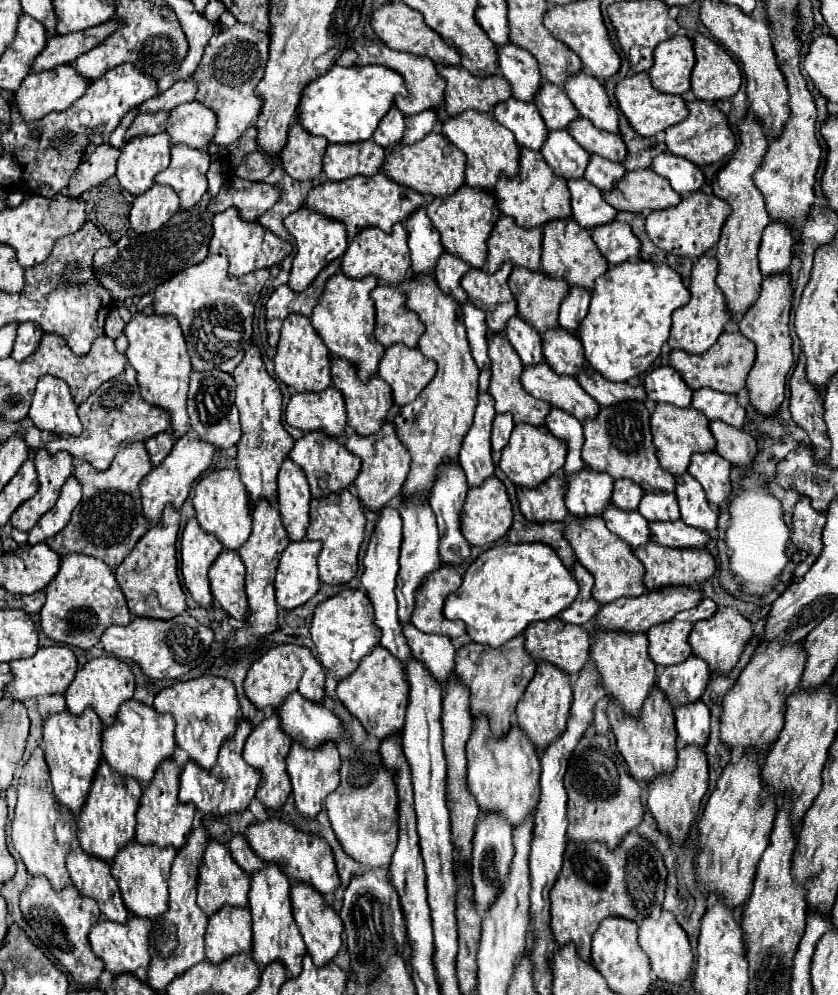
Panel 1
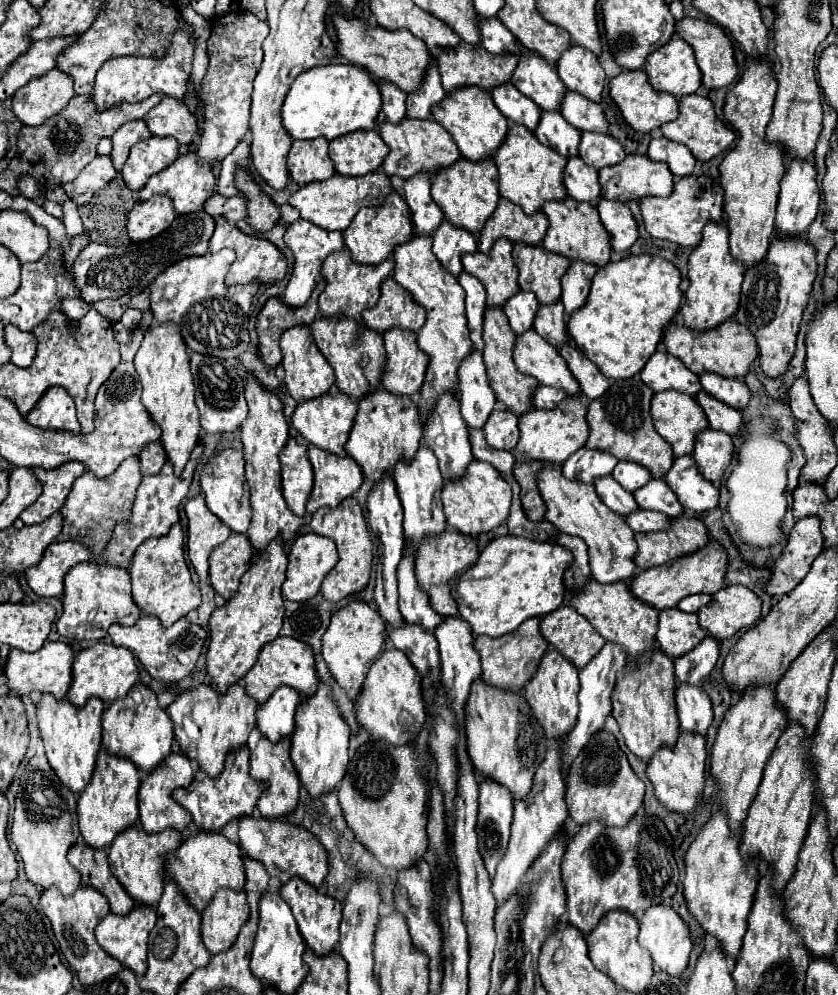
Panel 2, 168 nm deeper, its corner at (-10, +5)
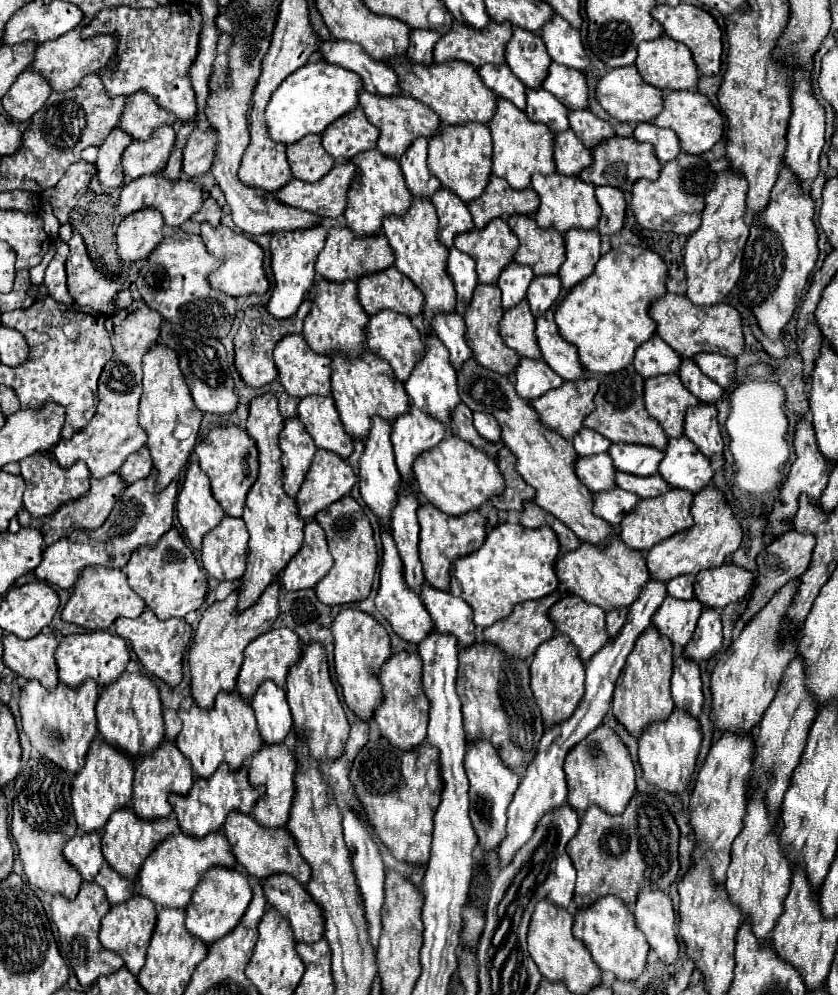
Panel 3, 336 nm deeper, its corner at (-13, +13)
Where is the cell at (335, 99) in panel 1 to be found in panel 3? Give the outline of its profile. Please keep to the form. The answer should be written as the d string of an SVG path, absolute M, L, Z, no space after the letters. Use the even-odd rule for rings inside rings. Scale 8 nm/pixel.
M325 60L305 64L295 74L287 76L287 80L273 92L271 102L267 104L267 126L269 136L275 142L293 144L307 134L321 134L329 124L345 116L347 112L359 106L359 94L363 92L363 82L359 74L329 64Z

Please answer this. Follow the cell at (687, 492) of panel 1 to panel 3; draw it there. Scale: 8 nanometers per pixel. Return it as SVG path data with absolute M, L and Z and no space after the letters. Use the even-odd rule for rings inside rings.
M687 436L669 438L665 458L659 464L659 474L671 488L689 490L691 494L703 490L713 478L709 458L703 456L699 448L687 440Z

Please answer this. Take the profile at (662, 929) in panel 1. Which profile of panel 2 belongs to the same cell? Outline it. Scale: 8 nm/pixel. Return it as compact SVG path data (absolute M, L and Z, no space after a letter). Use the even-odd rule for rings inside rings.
M658 904L658 906L650 906L648 910L642 912L642 916L638 918L640 924L640 932L638 932L638 944L642 948L646 948L654 960L654 964L661 971L668 972L672 976L678 976L684 972L684 968L688 966L688 956L692 952L692 940L688 934L688 926L684 924L684 920L672 910L672 906L668 904Z

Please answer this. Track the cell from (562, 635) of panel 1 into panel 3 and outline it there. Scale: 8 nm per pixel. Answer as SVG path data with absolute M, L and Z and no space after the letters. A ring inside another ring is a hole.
M565 596L555 602L549 610L549 618L561 634L571 638L583 662L589 662L609 640L605 612L599 606L583 602L579 596Z

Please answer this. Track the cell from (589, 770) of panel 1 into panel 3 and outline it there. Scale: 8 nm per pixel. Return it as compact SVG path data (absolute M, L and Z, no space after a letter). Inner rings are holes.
M599 726L587 738L583 738L565 760L565 774L567 774L567 786L569 786L569 806L583 816L589 806L599 806L607 814L623 814L627 808L627 802L637 792L635 784L635 766L631 762L629 750L619 740L619 736L607 728Z

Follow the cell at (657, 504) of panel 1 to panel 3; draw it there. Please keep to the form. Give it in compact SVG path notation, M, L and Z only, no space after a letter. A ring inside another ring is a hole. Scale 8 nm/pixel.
M617 472L615 476L617 480L617 486L627 490L627 492L633 492L637 494L639 498L655 498L659 494L665 494L669 490L667 482L663 482L663 478L659 474L653 474L653 476L647 476L647 478L639 478L639 476L633 476L633 474L623 474L623 472Z

